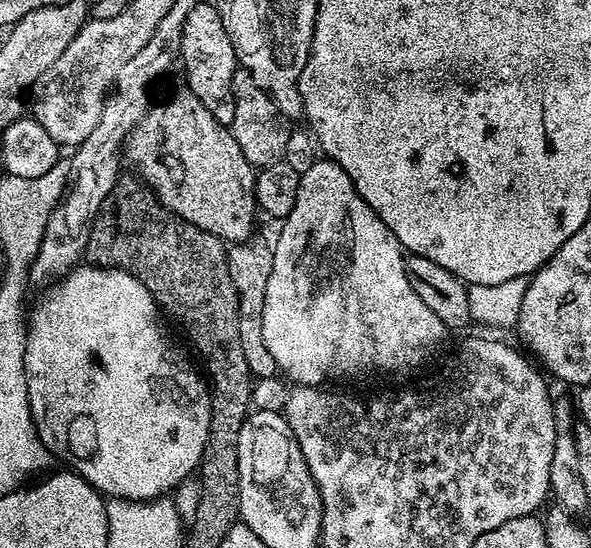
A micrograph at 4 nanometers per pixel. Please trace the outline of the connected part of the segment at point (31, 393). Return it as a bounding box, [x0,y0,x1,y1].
[25,264,211,501]

